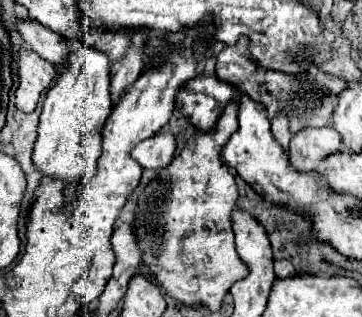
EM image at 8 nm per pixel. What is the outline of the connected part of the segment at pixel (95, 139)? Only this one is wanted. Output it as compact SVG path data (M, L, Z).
M138 28L132 36L132 48L128 50L126 58L122 62L114 62L110 70L110 60L86 46L86 44L76 44L76 50L70 54L70 62L64 68L64 72L58 76L56 84L48 90L48 96L44 100L44 108L40 114L40 124L38 124L38 138L34 144L34 166L42 176L48 178L62 178L66 182L66 202L72 204L76 200L78 186L86 176L90 176L96 170L96 160L102 152L100 142L102 142L102 126L106 118L112 112L112 104L116 106L122 94L132 86L134 80L144 70L144 58L142 58L142 46L148 38L150 30Z

